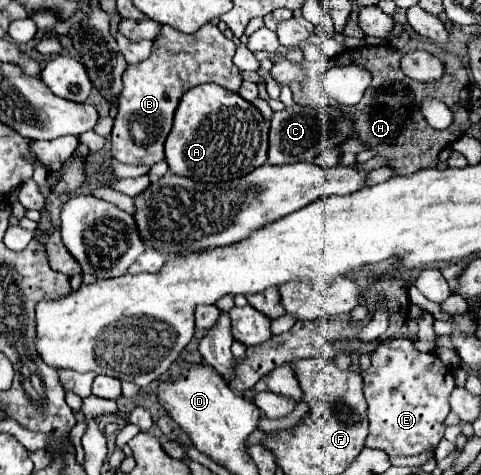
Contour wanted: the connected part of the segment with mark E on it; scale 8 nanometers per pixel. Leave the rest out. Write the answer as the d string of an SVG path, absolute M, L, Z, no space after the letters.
M408 337L384 339L372 353L372 365L360 375L364 379L370 421L366 447L382 449L390 457L400 457L420 455L438 445L450 413L448 395L454 389L454 373L438 355L420 353Z

